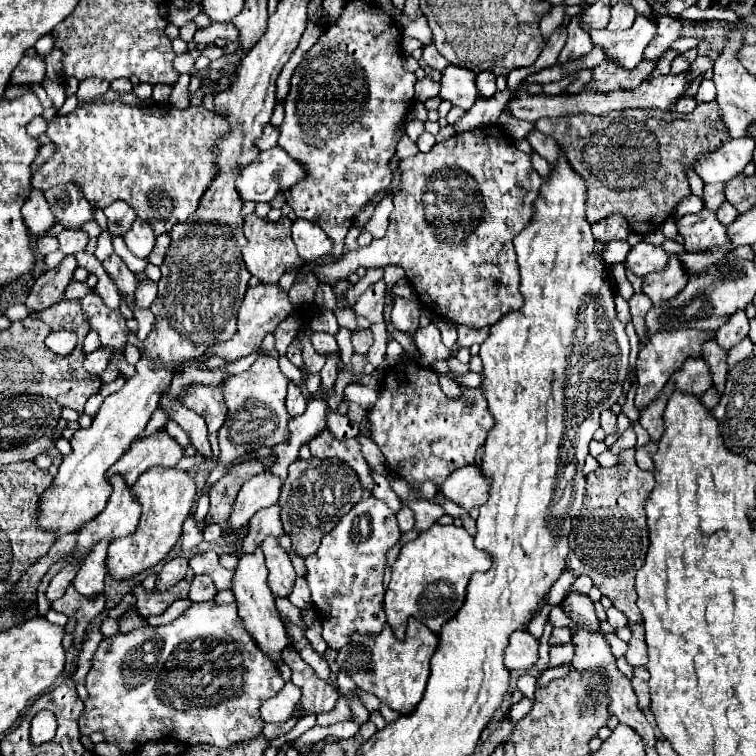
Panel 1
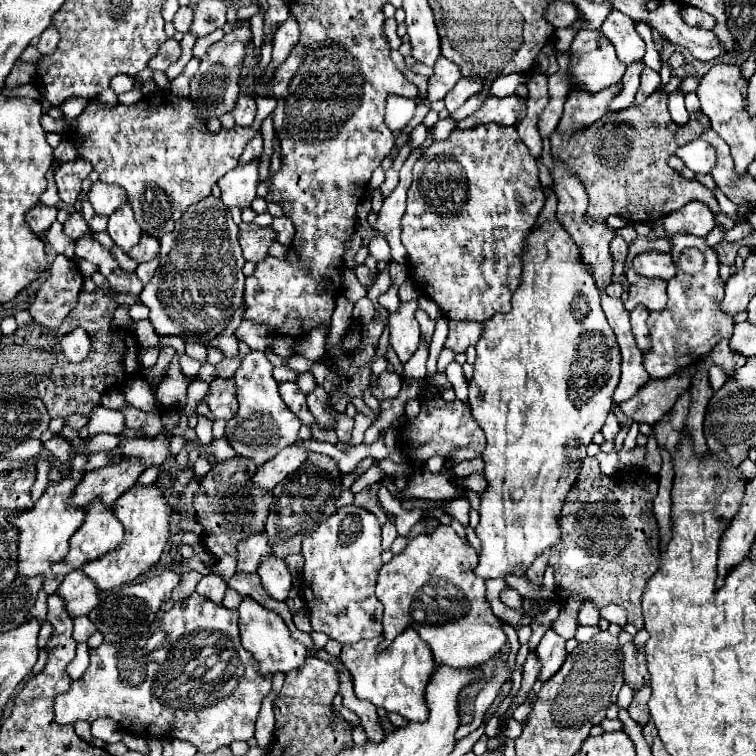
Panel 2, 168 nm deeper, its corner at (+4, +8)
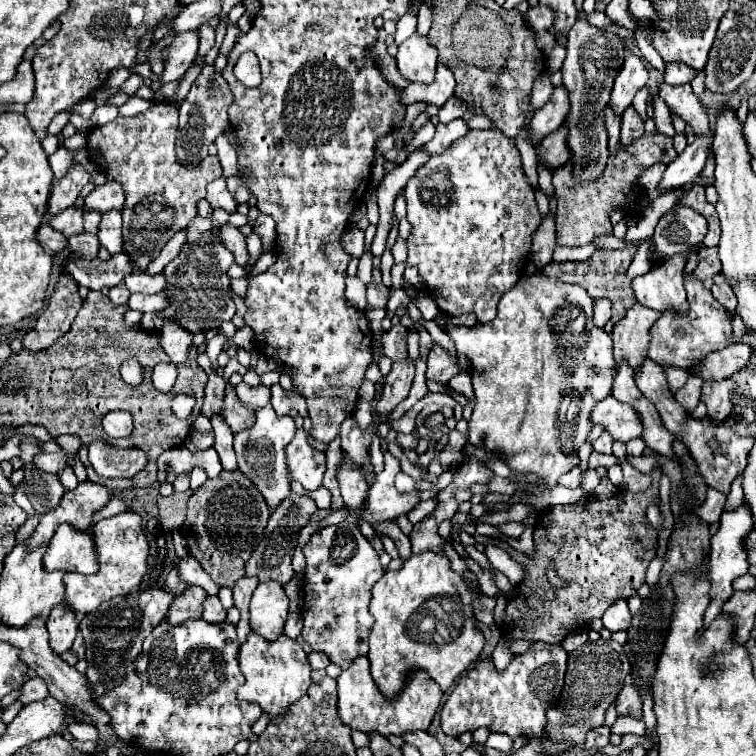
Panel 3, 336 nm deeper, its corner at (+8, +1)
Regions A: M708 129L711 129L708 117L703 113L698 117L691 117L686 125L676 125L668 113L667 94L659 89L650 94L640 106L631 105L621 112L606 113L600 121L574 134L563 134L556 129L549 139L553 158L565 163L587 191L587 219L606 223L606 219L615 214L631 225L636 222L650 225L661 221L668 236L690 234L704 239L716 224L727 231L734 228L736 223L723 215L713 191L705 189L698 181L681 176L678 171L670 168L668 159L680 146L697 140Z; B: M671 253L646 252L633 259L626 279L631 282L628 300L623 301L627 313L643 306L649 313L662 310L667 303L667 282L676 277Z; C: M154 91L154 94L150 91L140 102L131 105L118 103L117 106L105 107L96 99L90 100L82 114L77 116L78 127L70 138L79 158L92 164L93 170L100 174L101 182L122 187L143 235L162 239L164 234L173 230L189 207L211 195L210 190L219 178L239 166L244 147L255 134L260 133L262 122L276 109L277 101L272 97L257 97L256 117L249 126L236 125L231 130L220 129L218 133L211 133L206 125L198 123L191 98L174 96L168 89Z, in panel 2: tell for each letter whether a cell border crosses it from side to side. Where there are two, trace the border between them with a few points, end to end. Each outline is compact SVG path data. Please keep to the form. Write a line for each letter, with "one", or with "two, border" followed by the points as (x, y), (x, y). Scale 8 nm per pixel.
A: two, border (660, 220), (688, 201), (698, 200), (710, 210), (715, 224)
B: two, border (633, 267), (634, 270), (645, 277), (659, 278), (666, 282)
C: one

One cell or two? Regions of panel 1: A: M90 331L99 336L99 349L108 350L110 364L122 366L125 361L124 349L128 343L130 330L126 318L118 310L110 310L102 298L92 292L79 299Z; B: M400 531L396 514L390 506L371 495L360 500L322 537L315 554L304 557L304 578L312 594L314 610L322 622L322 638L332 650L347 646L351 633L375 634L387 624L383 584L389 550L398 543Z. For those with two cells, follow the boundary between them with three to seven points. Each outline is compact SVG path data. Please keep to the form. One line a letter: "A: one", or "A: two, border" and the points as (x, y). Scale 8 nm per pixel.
A: one
B: one

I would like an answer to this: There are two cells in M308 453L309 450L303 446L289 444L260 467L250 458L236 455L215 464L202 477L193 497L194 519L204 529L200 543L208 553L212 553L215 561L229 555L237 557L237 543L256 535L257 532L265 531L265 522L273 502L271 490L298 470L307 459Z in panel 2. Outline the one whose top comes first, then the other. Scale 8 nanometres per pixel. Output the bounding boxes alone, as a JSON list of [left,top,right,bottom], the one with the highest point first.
[[249,444,309,491],[194,455,273,561]]

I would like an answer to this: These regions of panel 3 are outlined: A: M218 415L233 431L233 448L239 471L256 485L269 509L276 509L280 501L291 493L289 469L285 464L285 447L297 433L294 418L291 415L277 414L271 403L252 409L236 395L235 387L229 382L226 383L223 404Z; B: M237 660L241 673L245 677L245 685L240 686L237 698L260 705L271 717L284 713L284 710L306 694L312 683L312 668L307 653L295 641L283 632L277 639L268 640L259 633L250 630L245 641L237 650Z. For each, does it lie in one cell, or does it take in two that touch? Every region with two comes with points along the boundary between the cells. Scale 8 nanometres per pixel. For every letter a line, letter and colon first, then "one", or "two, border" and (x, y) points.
A: two, border (254, 409), (252, 424), (248, 428), (237, 430), (233, 434)
B: one

